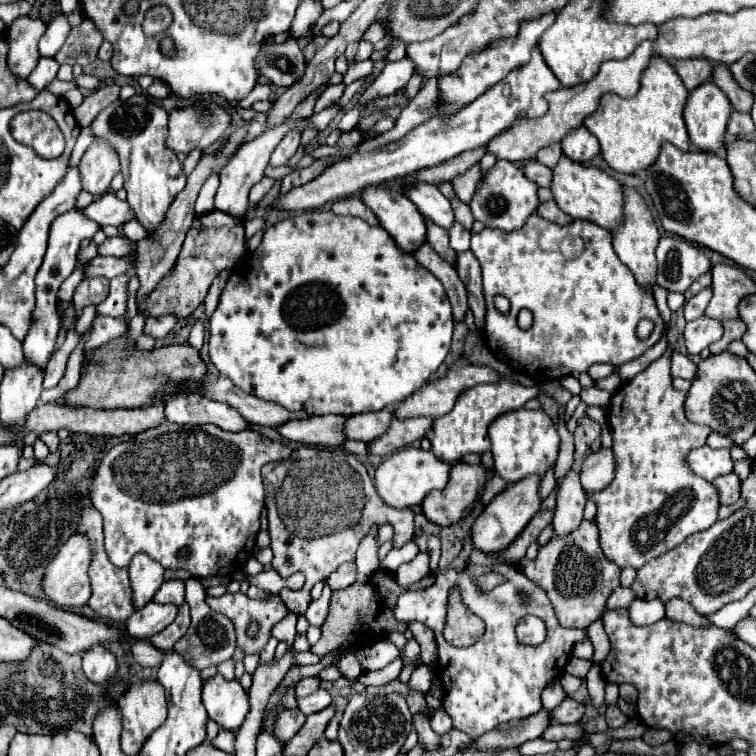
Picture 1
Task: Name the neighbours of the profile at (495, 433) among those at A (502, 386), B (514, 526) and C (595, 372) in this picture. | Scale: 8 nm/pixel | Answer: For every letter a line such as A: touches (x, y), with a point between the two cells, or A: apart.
A: touches (493, 420)
B: touches (526, 476)
C: apart

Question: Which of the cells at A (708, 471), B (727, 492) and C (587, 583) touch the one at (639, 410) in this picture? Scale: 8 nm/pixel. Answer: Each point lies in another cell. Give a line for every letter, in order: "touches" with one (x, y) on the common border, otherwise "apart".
A: touches (690, 468)
B: touches (717, 492)
C: touches (601, 547)

